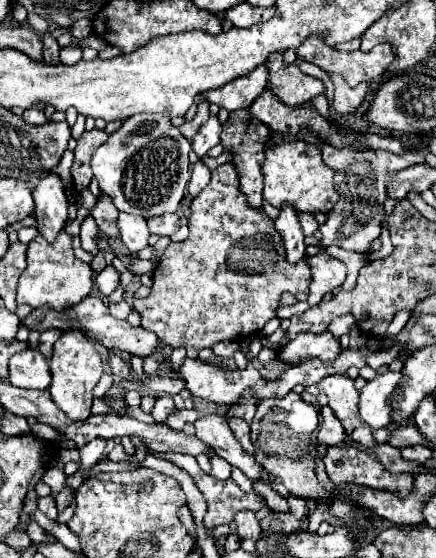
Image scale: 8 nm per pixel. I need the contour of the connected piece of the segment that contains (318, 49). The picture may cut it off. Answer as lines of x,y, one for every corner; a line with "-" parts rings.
308,37
296,49
296,61
308,61
326,73
342,75
348,85
356,87
362,81
382,77
384,69
392,63
392,47
388,43
376,45
372,51
350,51
342,53
334,47
324,45
320,37

